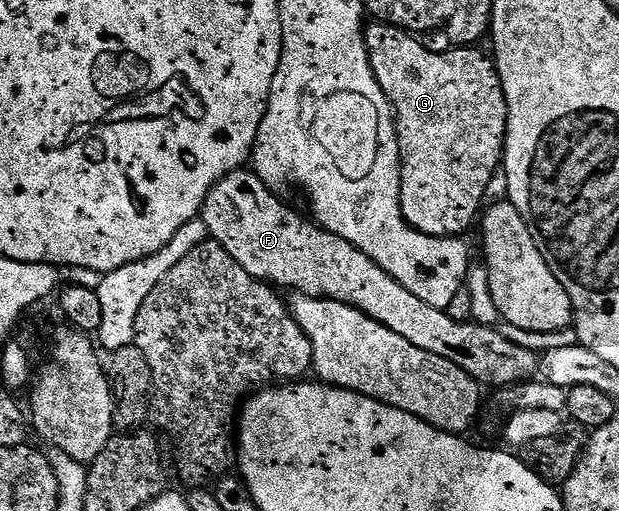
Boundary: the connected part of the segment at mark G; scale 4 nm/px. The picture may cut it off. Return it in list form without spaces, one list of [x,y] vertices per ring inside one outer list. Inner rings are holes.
[[[381,21],[371,22],[365,32],[374,76],[388,97],[398,128],[404,217],[412,229],[425,235],[441,239],[465,236],[473,223],[475,226],[487,202],[486,190],[504,163],[506,98],[498,68],[487,52],[477,51],[474,45],[458,45],[450,49],[454,51],[429,51],[418,40],[421,38]]]

